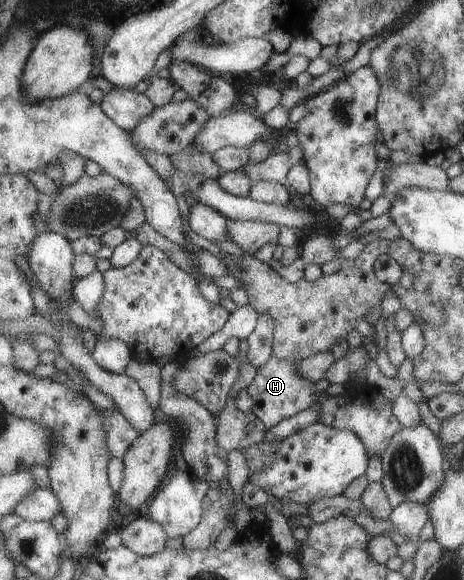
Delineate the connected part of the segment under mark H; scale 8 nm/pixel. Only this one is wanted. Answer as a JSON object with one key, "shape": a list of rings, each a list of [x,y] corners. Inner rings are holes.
{"shape":[[[273,355],[267,364],[257,369],[257,374],[248,386],[248,393],[255,401],[252,412],[266,425],[268,430],[280,421],[295,416],[298,410],[307,409],[309,405],[315,404],[318,395],[315,388],[312,388],[312,384],[303,376],[299,376],[297,372],[301,362],[302,360],[293,359],[279,360]]]}

